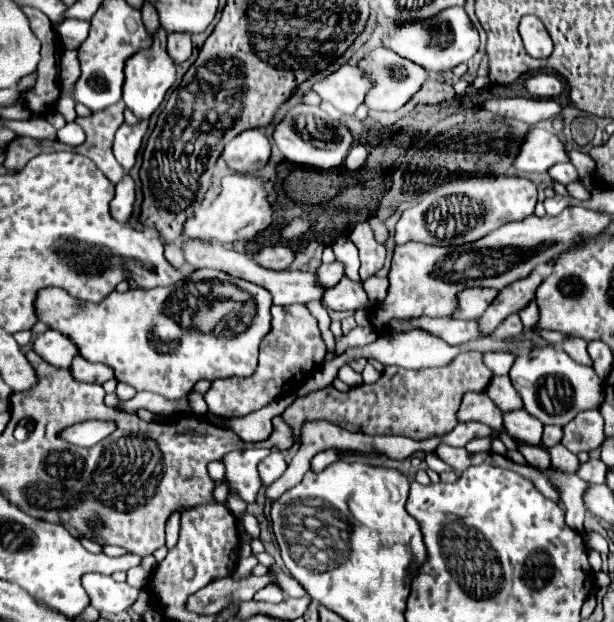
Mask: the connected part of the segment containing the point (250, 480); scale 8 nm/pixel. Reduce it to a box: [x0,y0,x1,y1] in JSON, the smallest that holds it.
[222,448,270,504]

